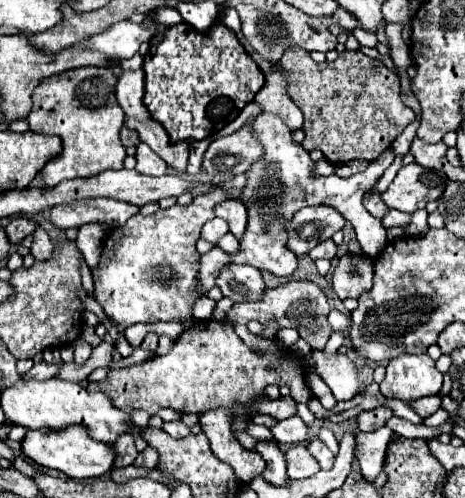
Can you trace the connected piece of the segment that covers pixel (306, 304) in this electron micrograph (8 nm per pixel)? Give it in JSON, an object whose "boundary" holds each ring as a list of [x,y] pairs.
{"boundary":[[[289,281],[277,289],[267,289],[261,299],[257,301],[243,301],[243,303],[233,303],[233,307],[227,311],[225,321],[227,323],[249,323],[249,321],[259,321],[265,323],[269,319],[275,319],[281,327],[297,327],[299,335],[309,341],[313,349],[323,349],[329,335],[333,329],[327,323],[327,313],[331,311],[327,297],[323,291],[309,281]]]}

